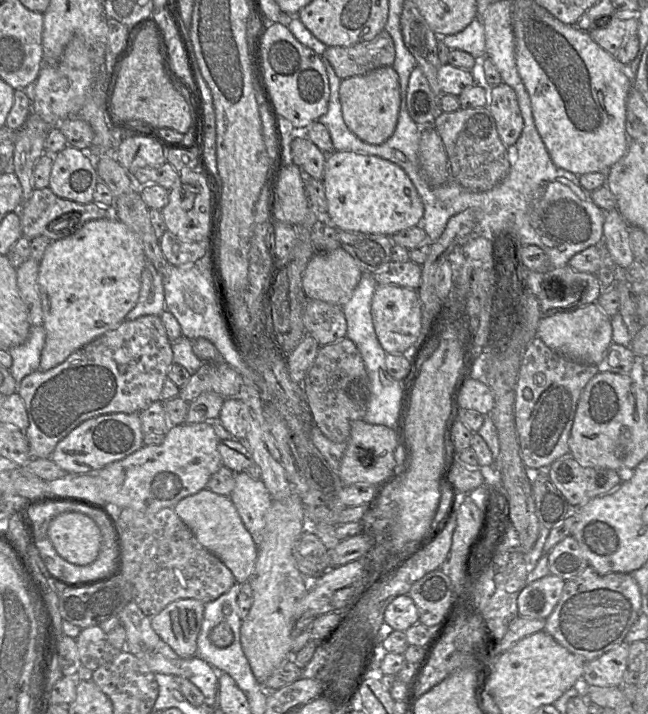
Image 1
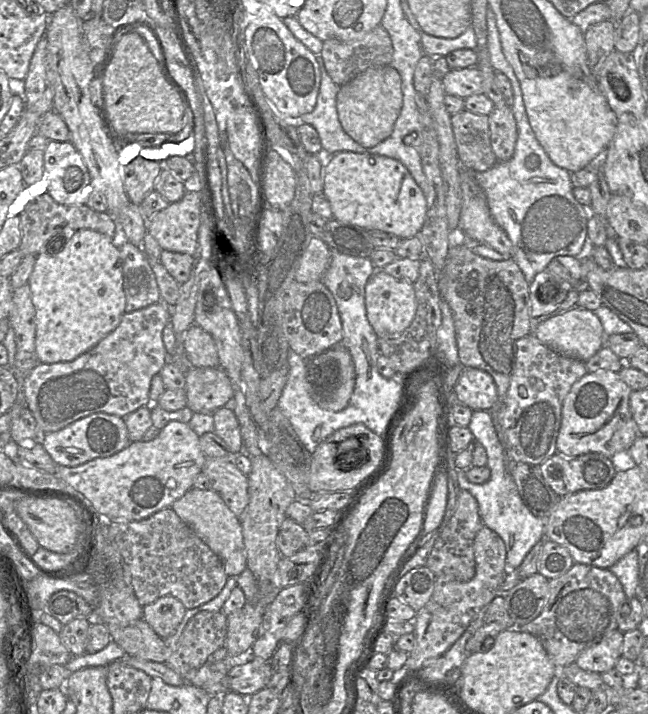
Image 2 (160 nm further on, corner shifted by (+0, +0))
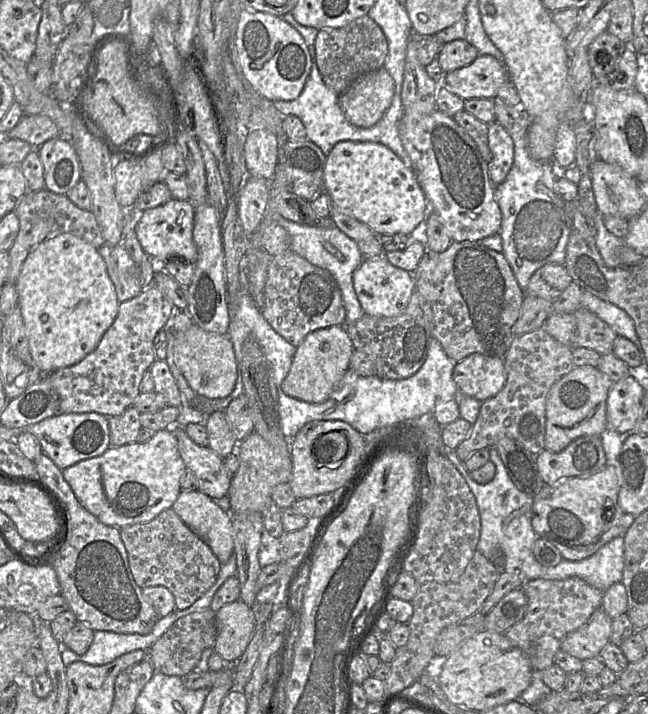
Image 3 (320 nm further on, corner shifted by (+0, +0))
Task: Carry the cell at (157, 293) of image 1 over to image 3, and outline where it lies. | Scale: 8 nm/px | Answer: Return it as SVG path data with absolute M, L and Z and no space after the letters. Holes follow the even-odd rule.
M104 244L98 251L105 261L119 303L138 296L144 290L140 264L134 262L122 244Z

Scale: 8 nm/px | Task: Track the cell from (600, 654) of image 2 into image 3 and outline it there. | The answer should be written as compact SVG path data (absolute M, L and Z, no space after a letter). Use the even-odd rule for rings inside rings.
M600 607L584 625L562 640L560 649L581 661L600 656L602 648L610 642L612 620Z

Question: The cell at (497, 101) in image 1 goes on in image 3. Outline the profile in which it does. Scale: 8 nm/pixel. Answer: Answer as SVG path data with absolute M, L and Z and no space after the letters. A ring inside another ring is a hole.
M496 121L488 125L488 148L492 154L492 159L488 163L488 173L496 187L506 179L514 157L514 144L511 136Z

